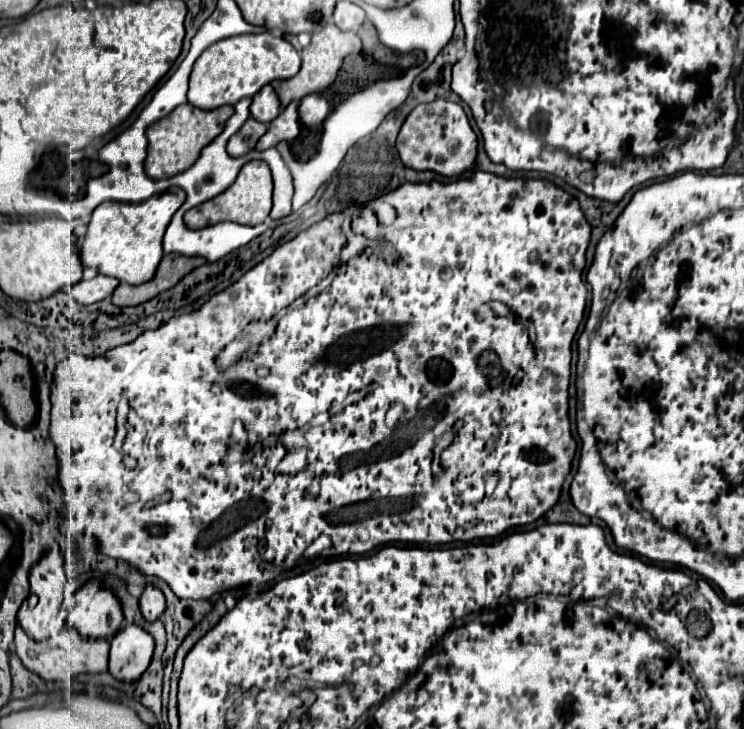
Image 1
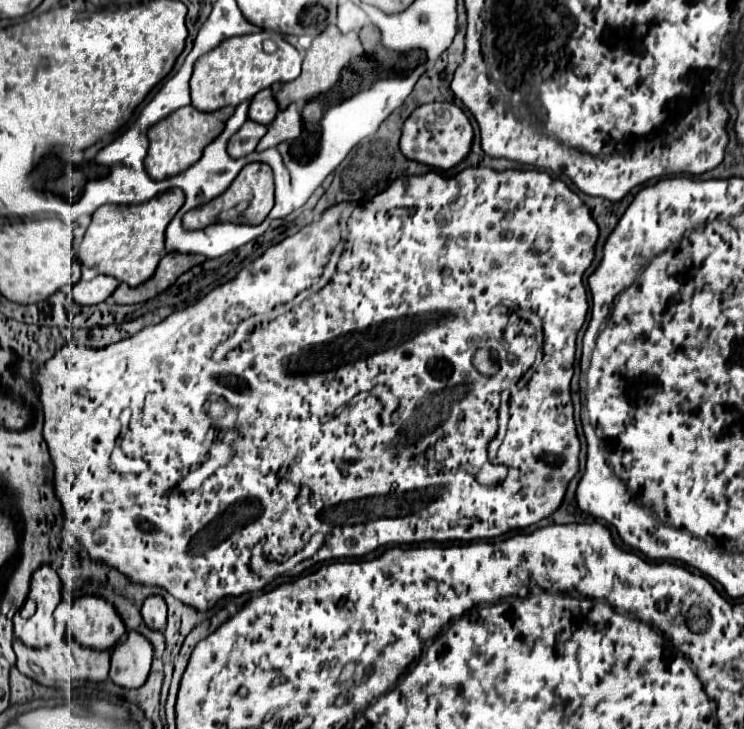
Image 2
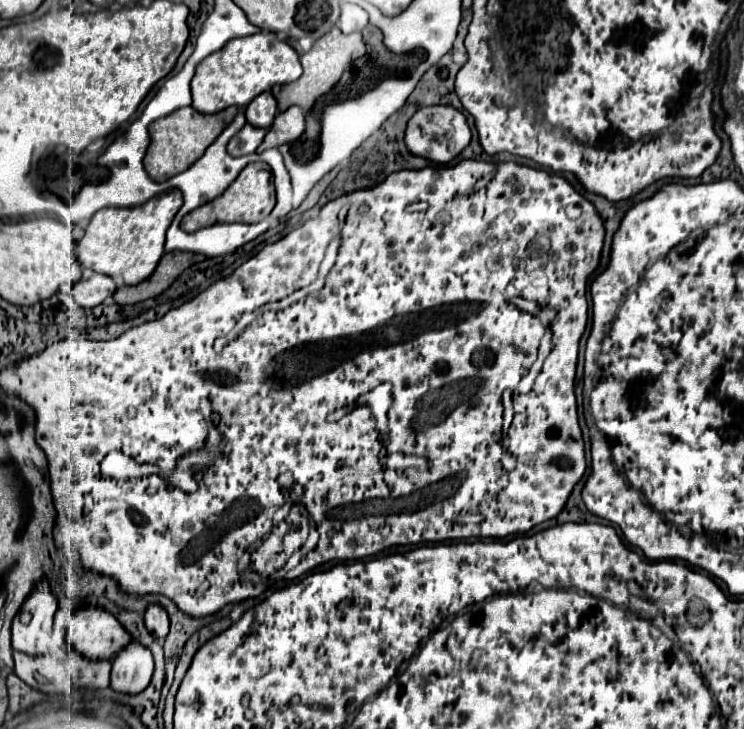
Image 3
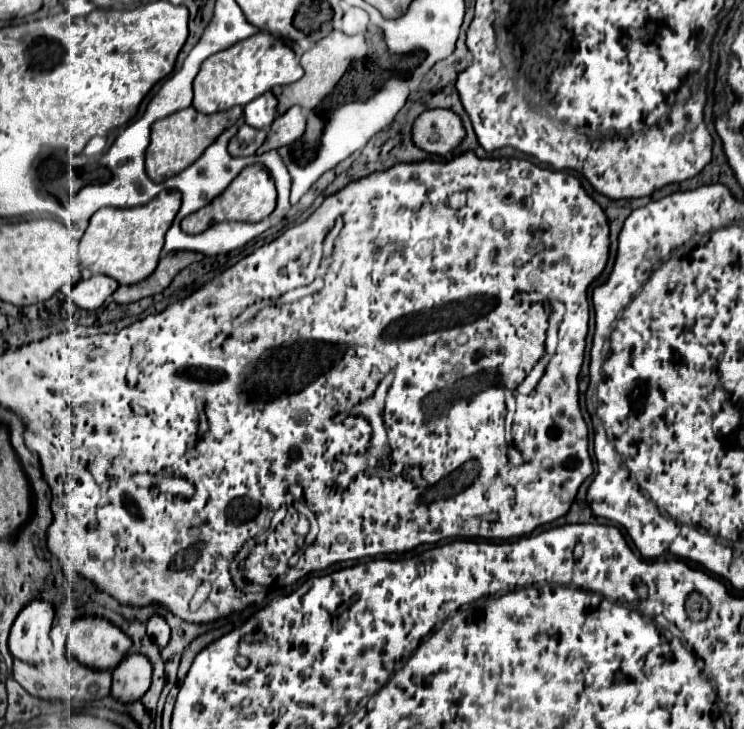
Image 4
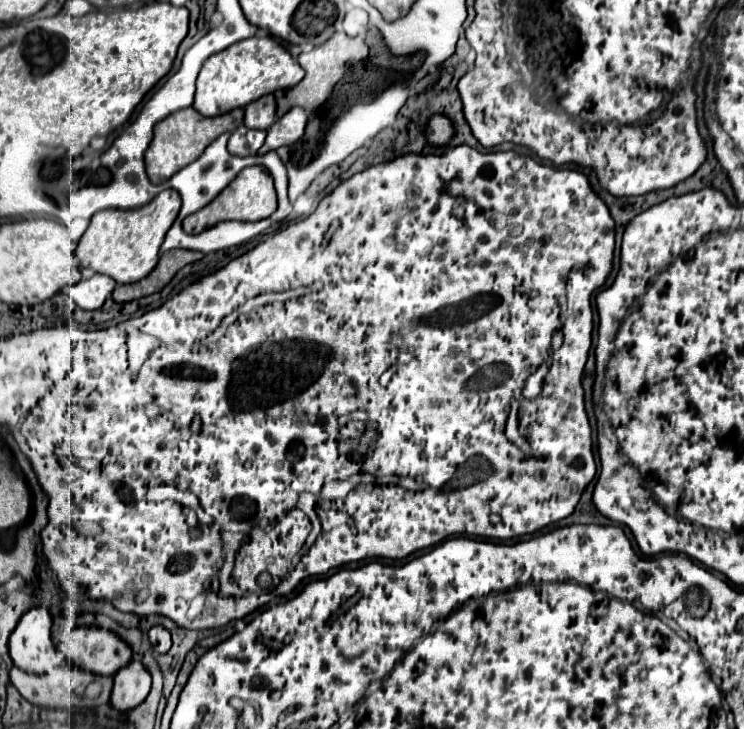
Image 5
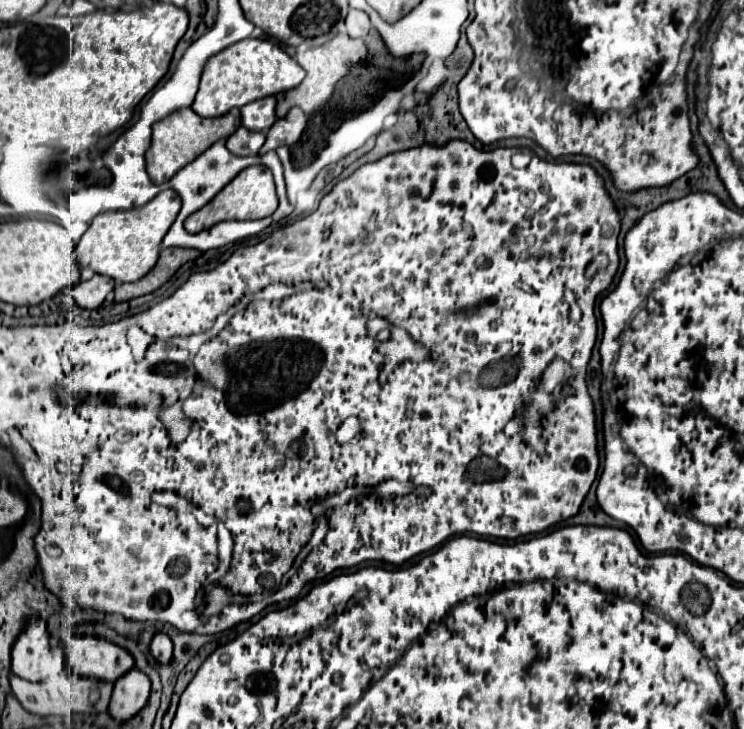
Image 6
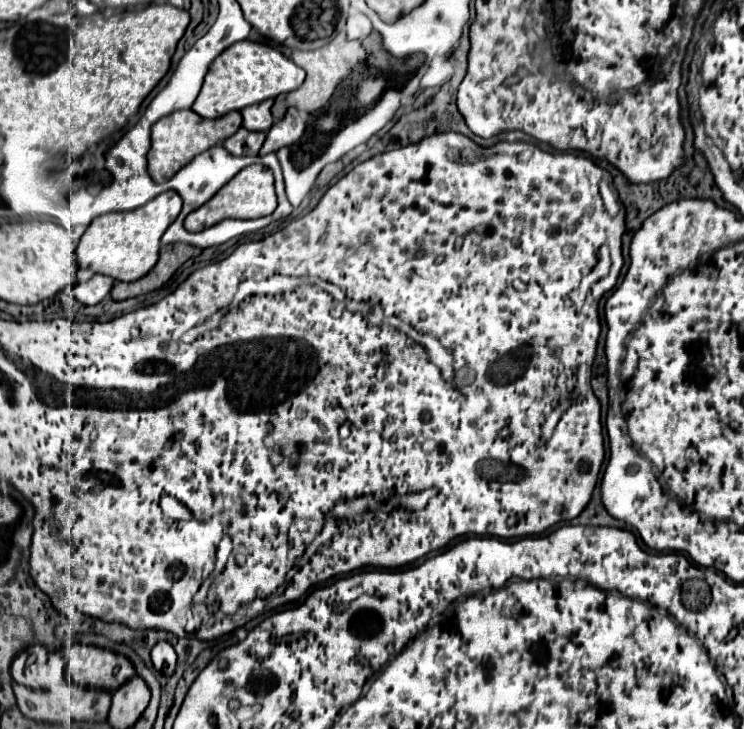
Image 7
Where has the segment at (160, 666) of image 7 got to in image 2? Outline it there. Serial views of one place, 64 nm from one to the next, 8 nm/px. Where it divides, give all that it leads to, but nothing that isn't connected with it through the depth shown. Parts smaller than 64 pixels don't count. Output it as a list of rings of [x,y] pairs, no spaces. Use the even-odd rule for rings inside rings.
[[[158,594],[146,596],[146,600],[142,604],[142,618],[144,618],[146,626],[150,626],[154,630],[162,630],[166,626],[166,602],[164,602],[164,598]]]

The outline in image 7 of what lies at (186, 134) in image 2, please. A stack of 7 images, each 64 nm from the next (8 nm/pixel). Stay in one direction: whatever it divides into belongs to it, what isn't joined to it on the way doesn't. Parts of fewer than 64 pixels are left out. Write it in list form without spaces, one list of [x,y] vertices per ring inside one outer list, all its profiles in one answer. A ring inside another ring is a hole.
[[[178,110],[178,112],[172,112],[170,116],[160,118],[152,126],[152,148],[148,152],[148,174],[152,176],[154,182],[166,182],[166,180],[170,180],[194,156],[198,156],[200,152],[204,152],[204,150],[208,150],[208,148],[224,142],[240,126],[242,126],[240,112],[226,114],[226,116],[218,118],[218,120],[206,120],[206,118],[200,118],[192,110]]]

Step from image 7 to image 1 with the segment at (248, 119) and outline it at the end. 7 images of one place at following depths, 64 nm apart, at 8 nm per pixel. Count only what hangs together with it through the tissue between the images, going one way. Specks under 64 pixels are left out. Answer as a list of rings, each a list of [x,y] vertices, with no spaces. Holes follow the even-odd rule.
[[[264,86],[258,94],[254,94],[252,98],[252,106],[250,106],[250,114],[258,120],[258,122],[272,122],[280,112],[280,100],[276,96],[276,92],[272,90],[272,86]]]

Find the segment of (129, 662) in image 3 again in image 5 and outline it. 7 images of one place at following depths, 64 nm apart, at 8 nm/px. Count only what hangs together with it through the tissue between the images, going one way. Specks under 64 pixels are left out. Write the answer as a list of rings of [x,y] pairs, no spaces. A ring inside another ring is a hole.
[[[130,662],[114,674],[114,688],[110,704],[118,710],[136,708],[150,692],[150,672],[142,662]]]

